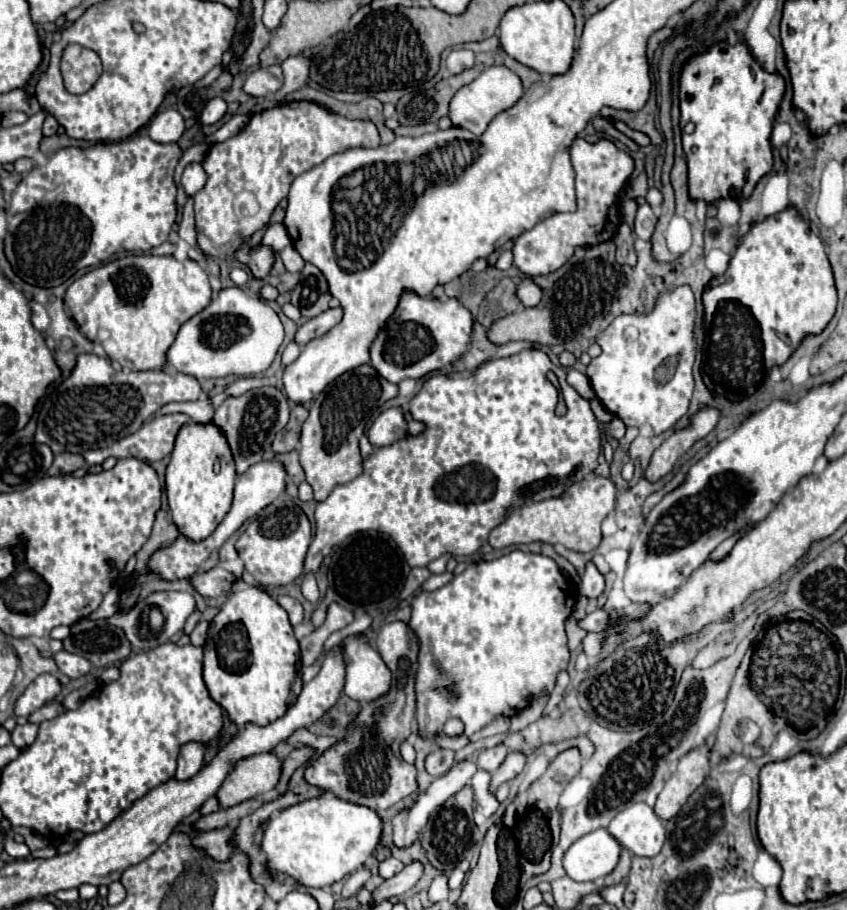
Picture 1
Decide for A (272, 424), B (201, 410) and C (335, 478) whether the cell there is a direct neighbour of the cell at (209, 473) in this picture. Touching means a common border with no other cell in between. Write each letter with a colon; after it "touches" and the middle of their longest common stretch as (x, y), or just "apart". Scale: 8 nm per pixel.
A: touches (229, 444)
B: touches (201, 423)
C: apart

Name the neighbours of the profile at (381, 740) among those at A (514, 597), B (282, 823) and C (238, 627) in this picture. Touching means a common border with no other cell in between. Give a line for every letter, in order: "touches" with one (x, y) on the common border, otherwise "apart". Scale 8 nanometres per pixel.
A: touches (415, 672)
B: touches (353, 802)
C: apart

